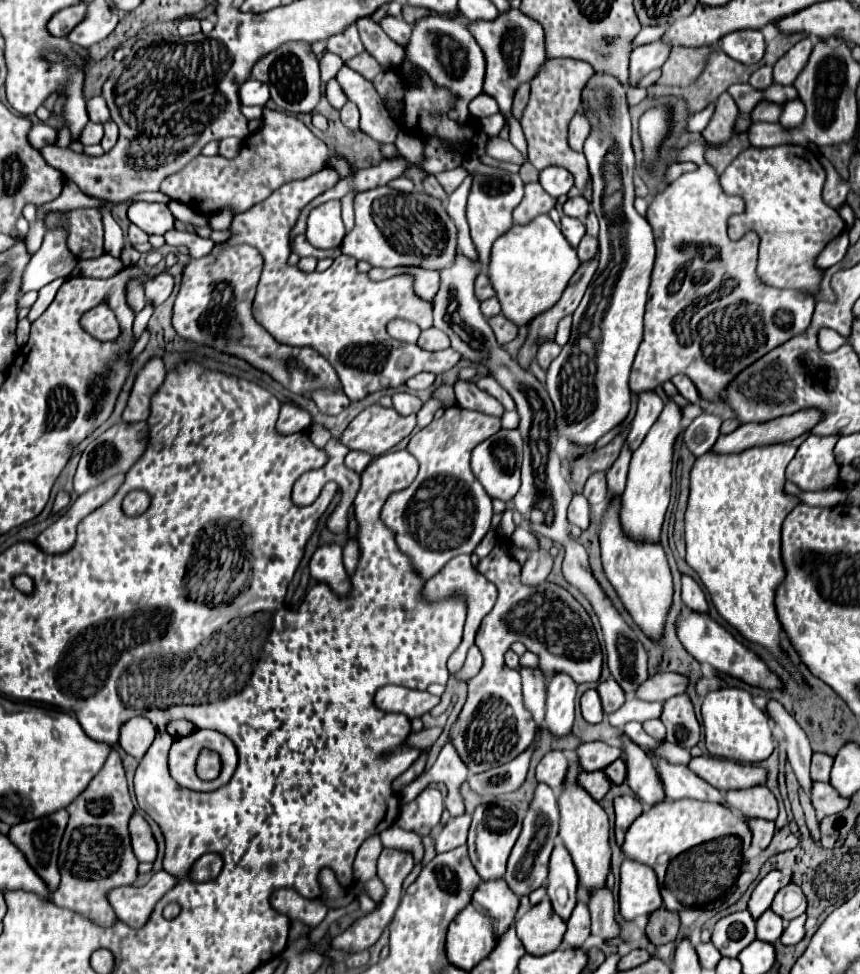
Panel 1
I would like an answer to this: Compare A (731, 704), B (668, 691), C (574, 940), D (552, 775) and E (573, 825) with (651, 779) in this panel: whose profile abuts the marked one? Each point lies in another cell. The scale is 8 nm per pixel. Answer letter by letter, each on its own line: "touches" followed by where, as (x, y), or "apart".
A: apart
B: apart
C: apart
D: apart
E: apart

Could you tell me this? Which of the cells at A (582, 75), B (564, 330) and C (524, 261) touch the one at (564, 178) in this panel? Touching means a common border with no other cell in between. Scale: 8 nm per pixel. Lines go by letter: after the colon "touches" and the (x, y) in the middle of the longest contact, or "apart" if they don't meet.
A: touches (564, 168)
B: apart
C: apart

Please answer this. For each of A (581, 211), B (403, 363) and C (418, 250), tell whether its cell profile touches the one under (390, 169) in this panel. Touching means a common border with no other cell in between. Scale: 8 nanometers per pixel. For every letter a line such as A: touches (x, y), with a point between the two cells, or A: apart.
A: apart
B: touches (305, 206)
C: touches (372, 188)

